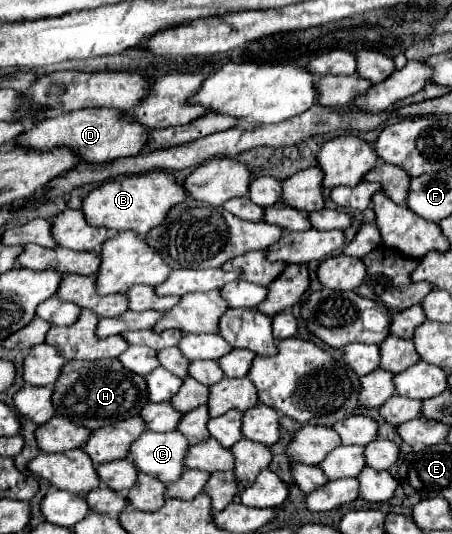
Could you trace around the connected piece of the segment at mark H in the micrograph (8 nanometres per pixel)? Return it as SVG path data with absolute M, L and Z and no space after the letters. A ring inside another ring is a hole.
M118 358L96 362L70 360L56 380L54 406L58 416L72 418L90 430L96 430L130 416L138 416L140 410L148 404L148 388L144 382L144 376L126 370Z

